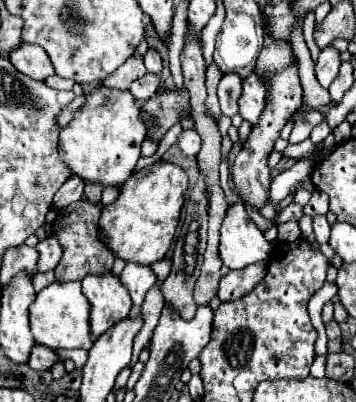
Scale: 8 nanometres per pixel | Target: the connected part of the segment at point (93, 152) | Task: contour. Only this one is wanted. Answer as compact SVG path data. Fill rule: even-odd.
M98 85L86 95L86 105L82 105L78 113L74 113L68 127L60 131L58 151L62 161L72 169L72 173L82 177L84 181L98 181L102 185L122 185L134 173L136 161L140 159L140 145L144 137L146 137L146 127L142 125L140 107L132 97L132 93L120 89L106 89L104 85Z

